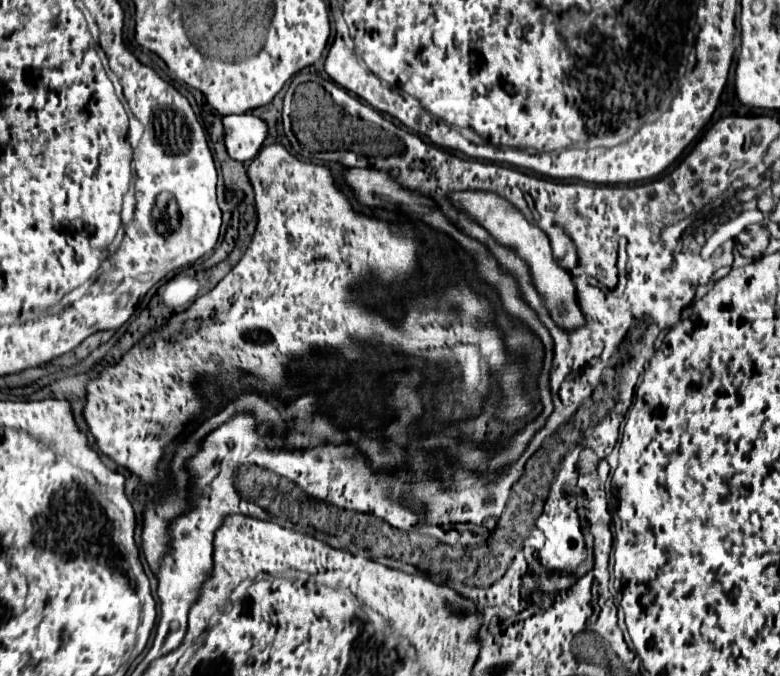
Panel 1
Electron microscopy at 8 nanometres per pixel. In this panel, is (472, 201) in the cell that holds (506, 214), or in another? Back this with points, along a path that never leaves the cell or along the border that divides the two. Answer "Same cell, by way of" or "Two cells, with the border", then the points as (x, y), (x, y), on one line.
Same cell, by way of (490, 201)

